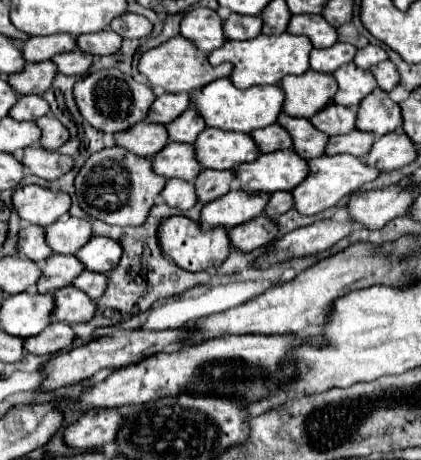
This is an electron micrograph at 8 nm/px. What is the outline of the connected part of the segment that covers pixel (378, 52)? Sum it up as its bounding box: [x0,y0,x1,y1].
[354,44,388,70]

